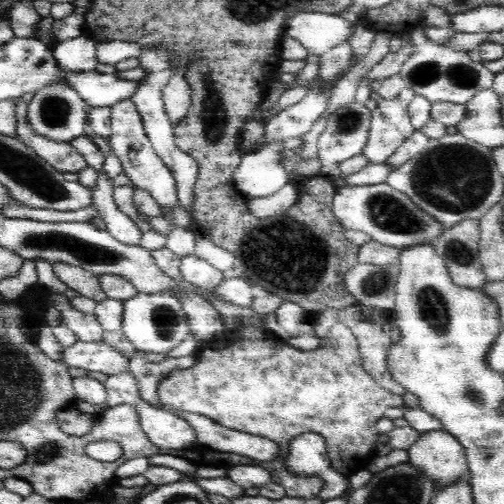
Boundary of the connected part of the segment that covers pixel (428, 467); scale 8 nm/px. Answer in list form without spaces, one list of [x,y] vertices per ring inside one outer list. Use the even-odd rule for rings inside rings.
[[[446,429],[422,433],[407,451],[411,464],[434,481],[436,492],[458,479],[469,478],[464,447]]]

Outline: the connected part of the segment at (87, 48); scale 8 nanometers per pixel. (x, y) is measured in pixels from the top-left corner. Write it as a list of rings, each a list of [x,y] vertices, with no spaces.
[[[82,35],[78,39],[56,43],[50,49],[54,60],[64,72],[88,72],[95,70],[98,63],[96,47],[93,40]]]

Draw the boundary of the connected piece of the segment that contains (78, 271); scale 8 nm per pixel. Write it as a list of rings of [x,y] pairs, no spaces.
[[[53,263],[52,271],[58,276],[60,281],[76,290],[78,295],[93,298],[98,301],[107,299],[106,293],[102,291],[100,281],[96,275],[78,267],[66,263]]]

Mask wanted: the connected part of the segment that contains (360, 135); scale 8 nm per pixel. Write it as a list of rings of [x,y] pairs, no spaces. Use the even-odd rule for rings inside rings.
[[[352,100],[342,105],[328,117],[326,130],[320,135],[317,144],[318,152],[316,157],[321,164],[320,174],[330,178],[339,177],[341,174],[337,164],[343,160],[358,156],[362,152],[363,146],[366,146],[366,142],[368,142],[372,111],[366,107],[366,103],[358,103]]]

